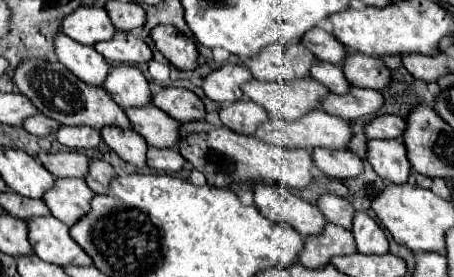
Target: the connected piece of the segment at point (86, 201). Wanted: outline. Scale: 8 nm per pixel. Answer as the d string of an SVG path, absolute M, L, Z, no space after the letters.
M57 179L55 187L47 191L43 201L51 209L53 217L73 227L91 211L93 197L95 191L85 183L85 179Z

